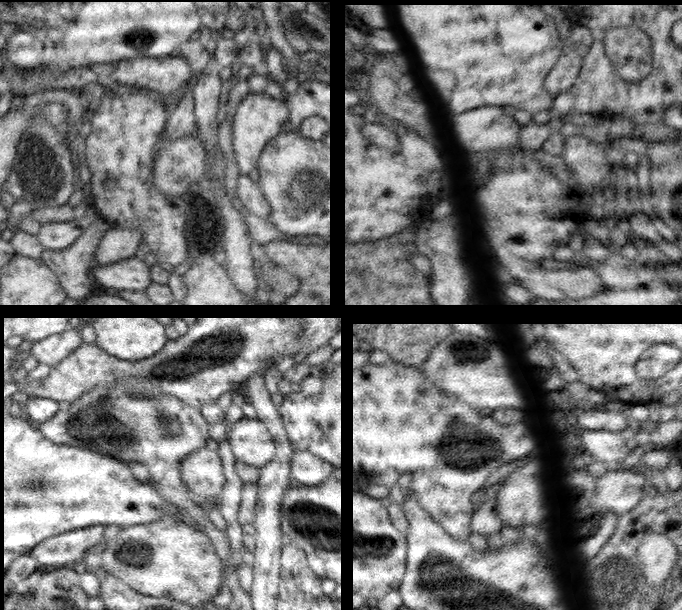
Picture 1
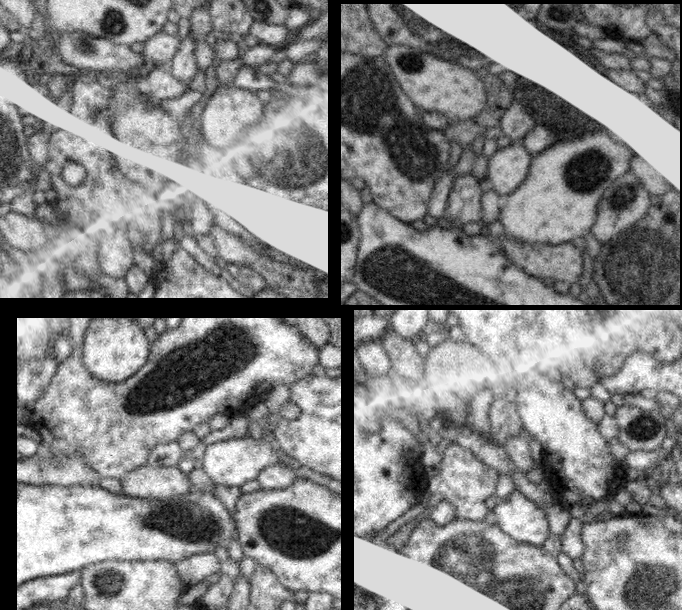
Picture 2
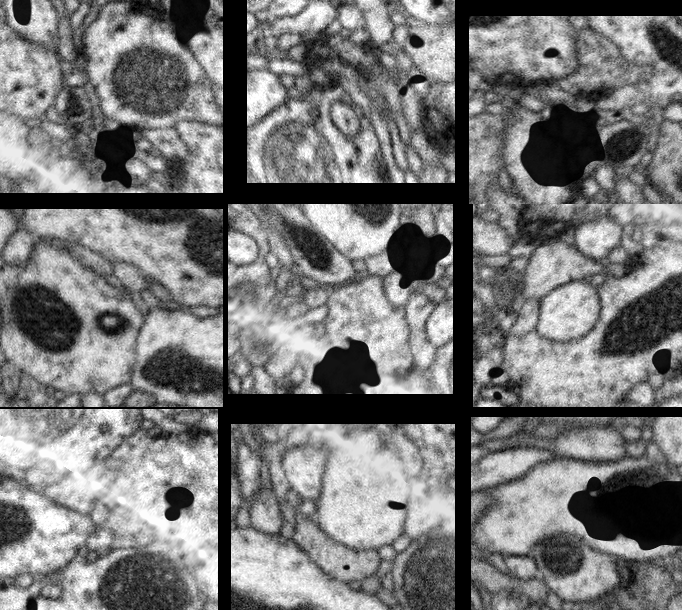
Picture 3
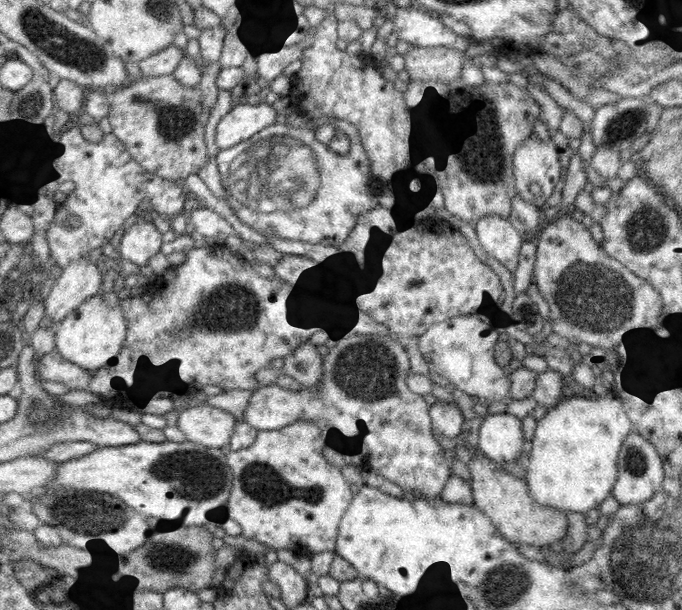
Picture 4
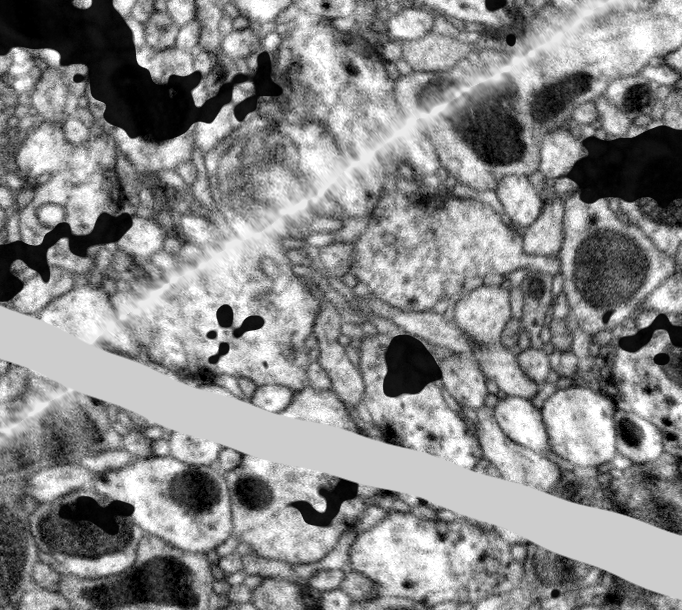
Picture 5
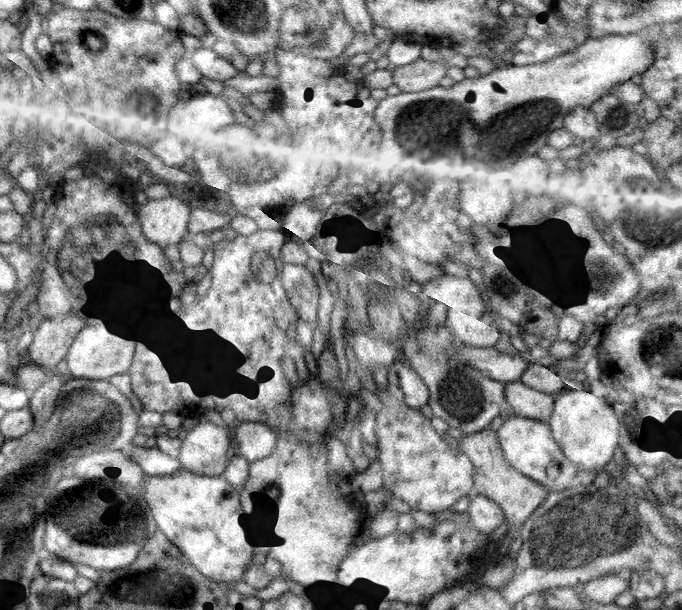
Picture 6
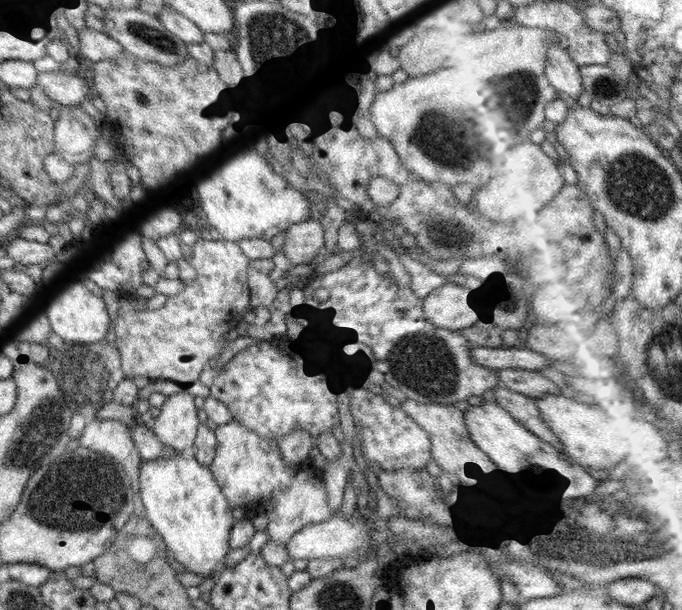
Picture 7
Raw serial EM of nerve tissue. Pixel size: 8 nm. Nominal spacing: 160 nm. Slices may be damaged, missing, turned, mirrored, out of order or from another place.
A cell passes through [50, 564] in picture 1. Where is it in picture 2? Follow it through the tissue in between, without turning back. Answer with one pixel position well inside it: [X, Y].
[35, 592]

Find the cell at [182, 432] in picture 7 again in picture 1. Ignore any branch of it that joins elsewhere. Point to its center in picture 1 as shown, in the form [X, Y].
[250, 442]

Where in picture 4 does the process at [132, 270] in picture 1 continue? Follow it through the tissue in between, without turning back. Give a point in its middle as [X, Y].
[141, 242]

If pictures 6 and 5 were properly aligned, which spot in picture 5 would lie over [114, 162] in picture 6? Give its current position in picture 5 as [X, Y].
[95, 165]

